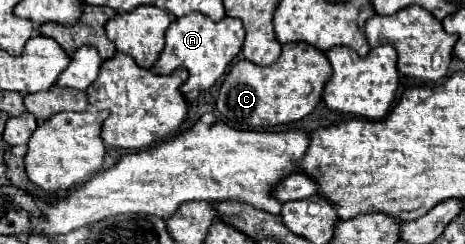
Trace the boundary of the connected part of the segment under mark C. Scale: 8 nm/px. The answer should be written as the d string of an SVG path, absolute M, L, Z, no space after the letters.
M306 42L284 44L282 56L270 66L238 60L220 86L216 108L234 128L268 128L298 122L316 108L330 76L332 66L324 52Z

